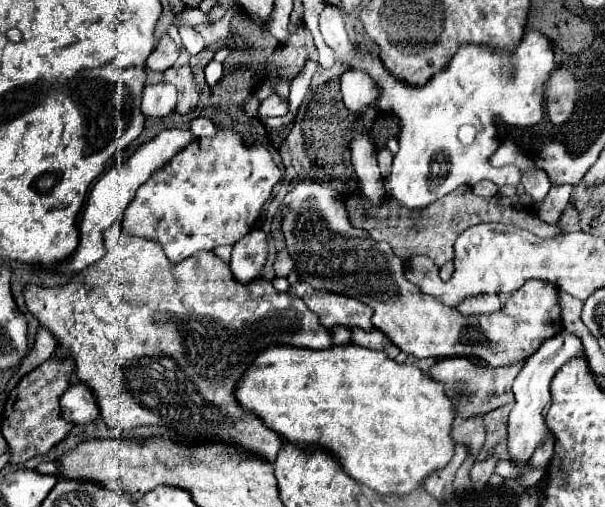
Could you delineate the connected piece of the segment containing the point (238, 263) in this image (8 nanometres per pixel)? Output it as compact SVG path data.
M255 228L247 236L243 236L239 244L233 246L229 264L235 280L249 282L261 276L265 260L267 260L267 234Z

